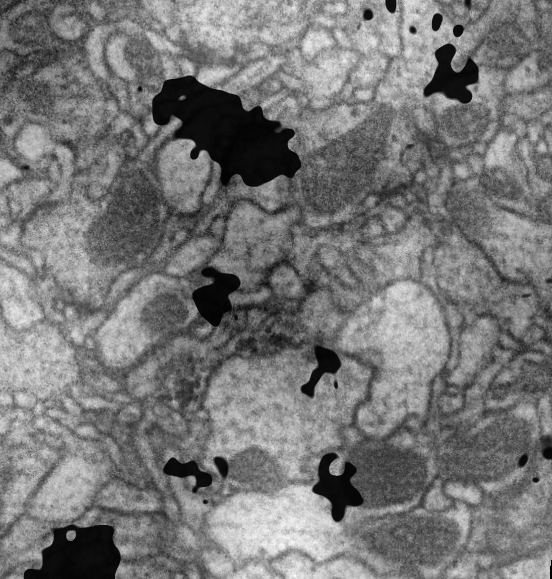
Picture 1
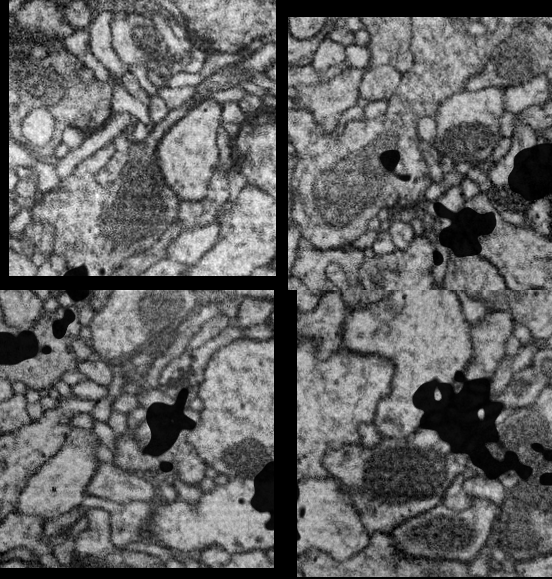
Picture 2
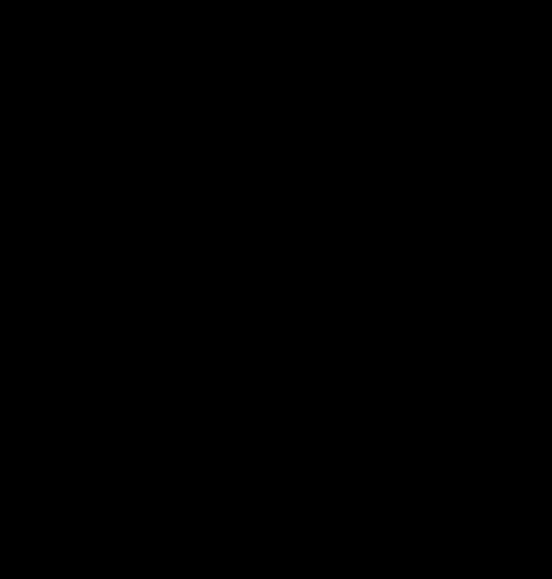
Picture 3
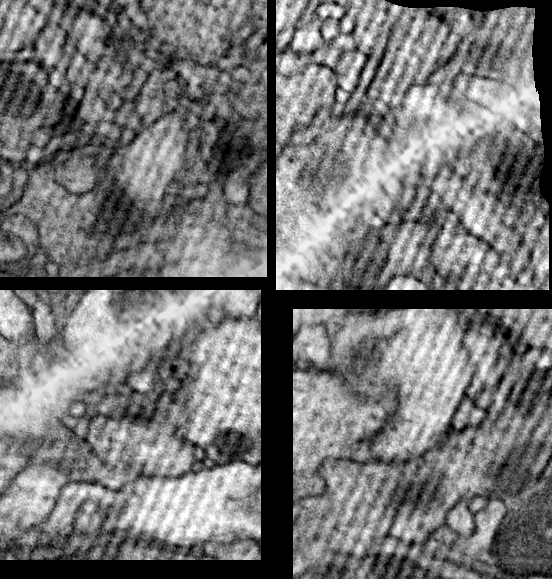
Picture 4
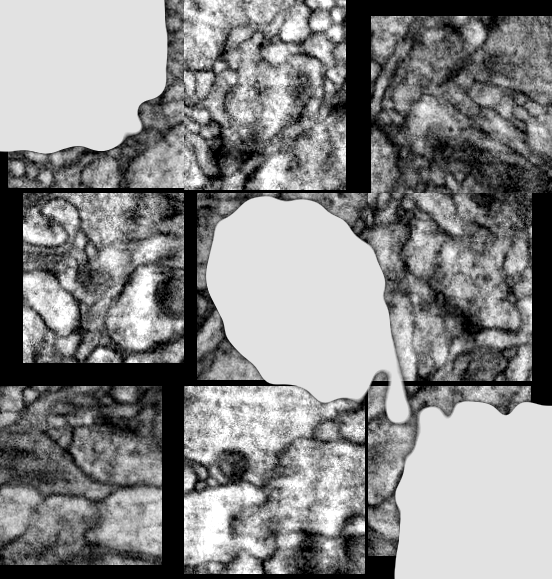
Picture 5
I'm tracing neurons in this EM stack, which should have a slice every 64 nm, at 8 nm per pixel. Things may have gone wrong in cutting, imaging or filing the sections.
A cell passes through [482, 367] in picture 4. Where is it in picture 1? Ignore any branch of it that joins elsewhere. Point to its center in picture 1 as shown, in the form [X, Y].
[476, 341]

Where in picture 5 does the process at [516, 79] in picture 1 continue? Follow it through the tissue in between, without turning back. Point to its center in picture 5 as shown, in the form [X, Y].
[486, 94]

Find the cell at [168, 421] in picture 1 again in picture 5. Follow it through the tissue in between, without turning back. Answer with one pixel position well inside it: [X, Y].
[124, 391]

